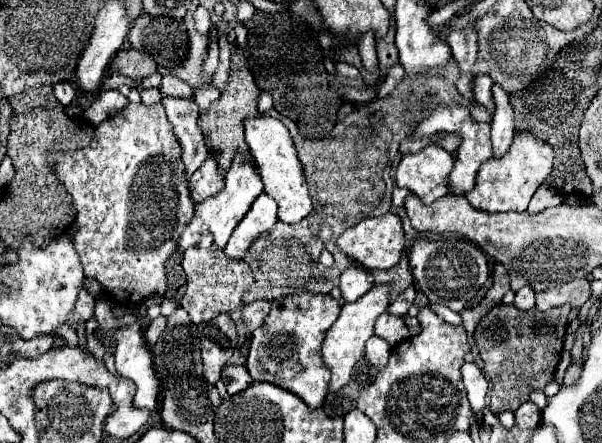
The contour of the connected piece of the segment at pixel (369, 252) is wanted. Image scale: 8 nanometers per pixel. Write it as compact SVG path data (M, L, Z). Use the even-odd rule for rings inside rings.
M387 212L381 218L365 218L361 220L357 226L347 228L339 238L337 238L337 248L341 252L345 252L353 262L361 264L367 270L373 268L381 268L381 270L389 270L393 268L403 252L405 246L405 238L403 238L403 228L401 228L401 218L397 214Z

